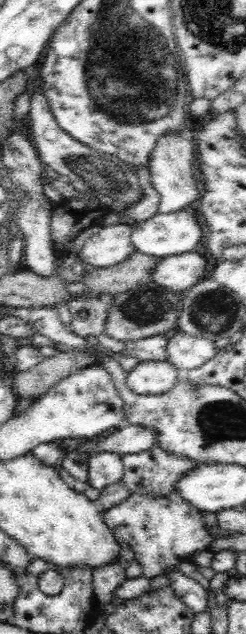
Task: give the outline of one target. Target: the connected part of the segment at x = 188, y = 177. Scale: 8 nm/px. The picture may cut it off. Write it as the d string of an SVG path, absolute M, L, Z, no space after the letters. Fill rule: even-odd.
M184 129L169 131L167 135L161 135L155 141L146 165L151 174L152 185L161 197L158 213L173 213L183 210L201 195L195 155L193 138L186 138Z

